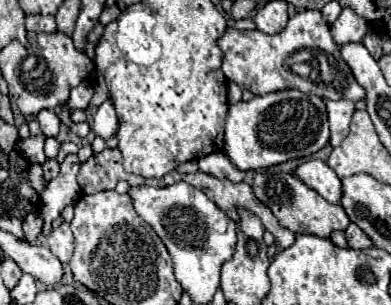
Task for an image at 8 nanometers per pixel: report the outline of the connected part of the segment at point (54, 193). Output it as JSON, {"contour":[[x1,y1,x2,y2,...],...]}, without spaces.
{"contour":[[68,154,60,164,60,174,48,182,46,190,40,194,40,214,42,214,42,234,48,236,52,232,52,222,62,214,68,204,76,204,82,196,80,186,76,182,80,162,76,154]]}

